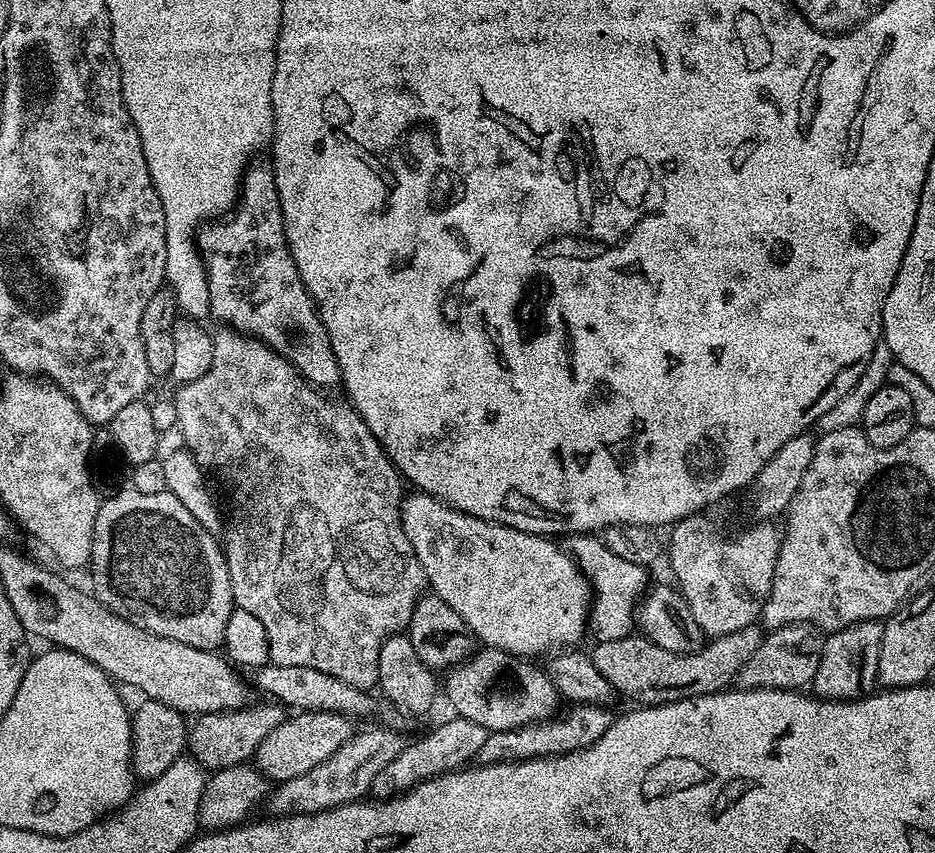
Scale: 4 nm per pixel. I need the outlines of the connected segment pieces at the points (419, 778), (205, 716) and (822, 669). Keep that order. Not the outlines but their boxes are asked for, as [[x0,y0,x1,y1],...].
[[371,715,489,800],[186,702,286,770],[810,620,883,700]]

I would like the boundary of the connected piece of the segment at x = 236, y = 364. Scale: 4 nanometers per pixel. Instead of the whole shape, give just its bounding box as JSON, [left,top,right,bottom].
[176,330,426,689]

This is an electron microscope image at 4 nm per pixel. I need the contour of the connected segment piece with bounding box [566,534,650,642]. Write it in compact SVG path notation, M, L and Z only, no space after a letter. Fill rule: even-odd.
M572 534L567 537L566 551L575 560L580 571L588 578L592 589L590 605L590 632L599 642L614 642L614 638L633 635L634 617L638 605L649 587L648 568L625 562L610 550L606 550L603 539L596 534Z

